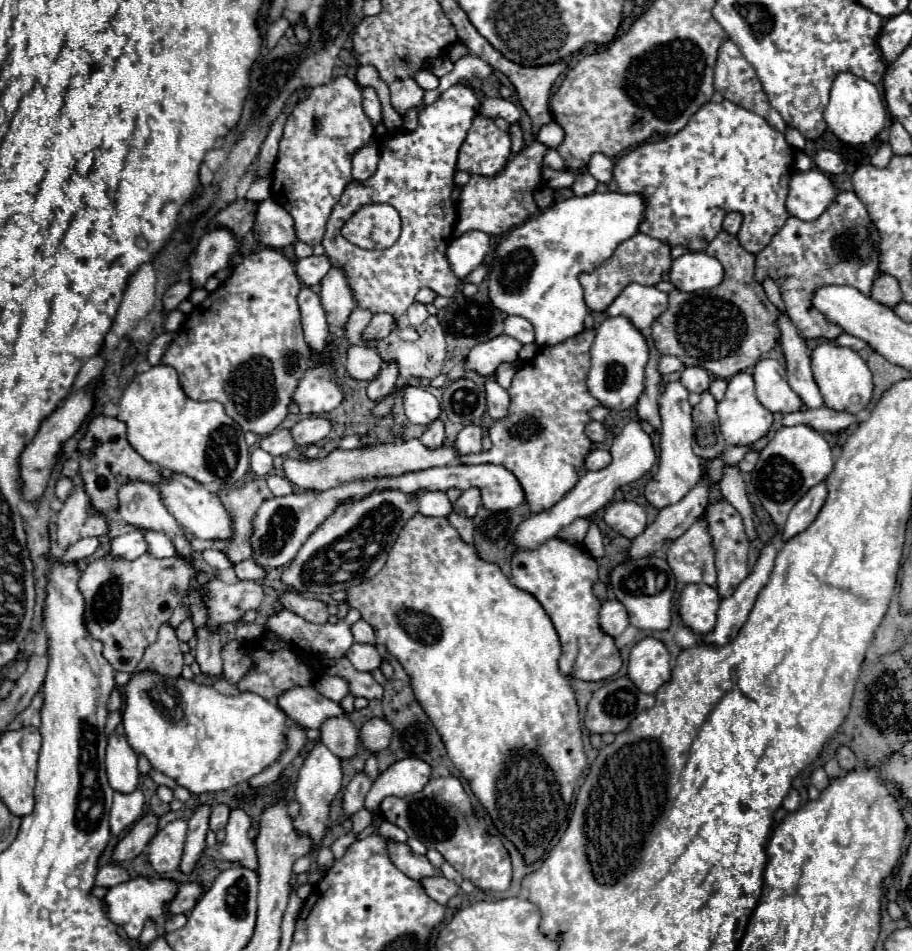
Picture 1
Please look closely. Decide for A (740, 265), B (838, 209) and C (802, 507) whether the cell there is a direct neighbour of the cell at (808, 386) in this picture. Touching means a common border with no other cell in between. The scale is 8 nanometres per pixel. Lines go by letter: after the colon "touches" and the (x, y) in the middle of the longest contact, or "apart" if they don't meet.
A: touches (778, 327)
B: touches (794, 324)
C: apart

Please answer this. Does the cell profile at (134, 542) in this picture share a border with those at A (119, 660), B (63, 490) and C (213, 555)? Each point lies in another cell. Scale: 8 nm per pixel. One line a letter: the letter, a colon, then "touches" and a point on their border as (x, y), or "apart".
A: touches (125, 558)
B: apart
C: apart

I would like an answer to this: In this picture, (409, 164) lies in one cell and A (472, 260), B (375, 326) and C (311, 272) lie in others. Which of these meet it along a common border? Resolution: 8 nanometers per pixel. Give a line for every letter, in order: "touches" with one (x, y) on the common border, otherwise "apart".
A: touches (449, 264)
B: touches (388, 314)
C: touches (328, 259)

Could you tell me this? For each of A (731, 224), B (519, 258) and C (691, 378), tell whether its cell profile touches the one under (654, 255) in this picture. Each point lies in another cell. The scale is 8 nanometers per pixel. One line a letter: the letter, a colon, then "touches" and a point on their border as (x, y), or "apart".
A: apart
B: touches (595, 268)
C: apart

